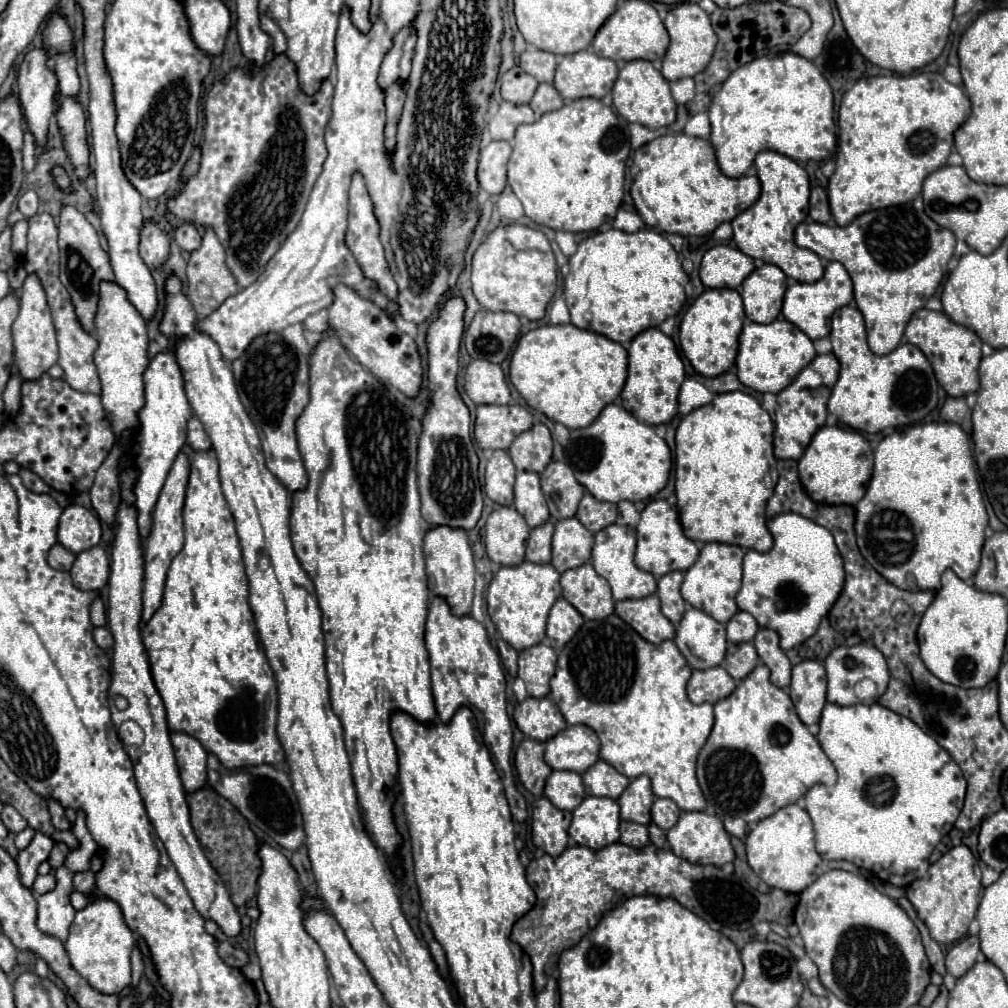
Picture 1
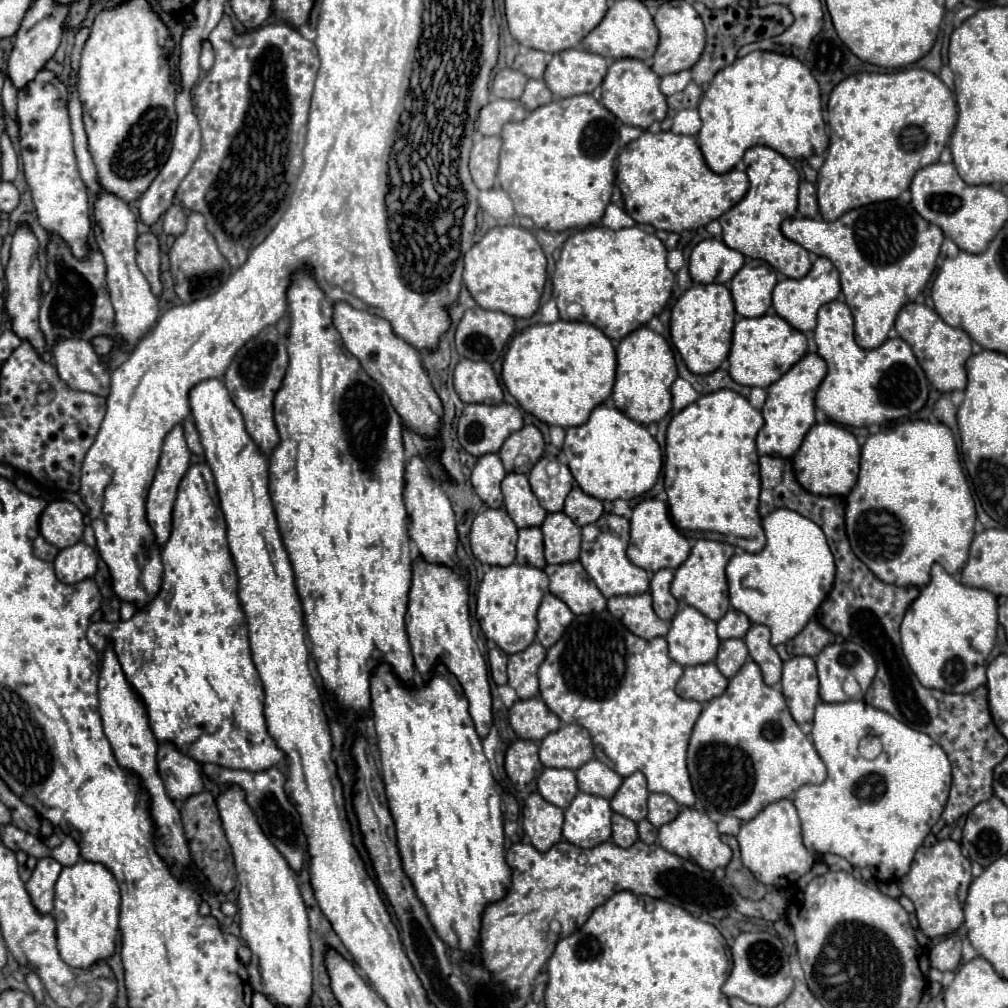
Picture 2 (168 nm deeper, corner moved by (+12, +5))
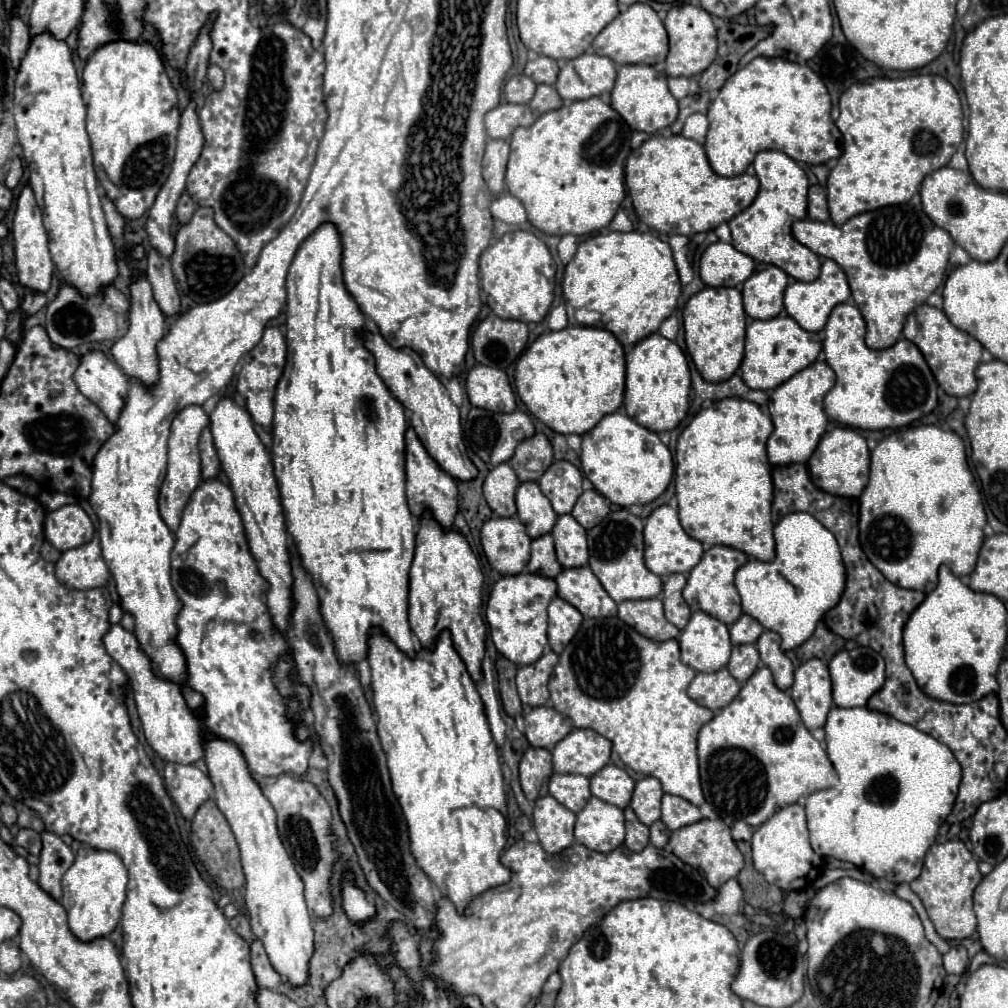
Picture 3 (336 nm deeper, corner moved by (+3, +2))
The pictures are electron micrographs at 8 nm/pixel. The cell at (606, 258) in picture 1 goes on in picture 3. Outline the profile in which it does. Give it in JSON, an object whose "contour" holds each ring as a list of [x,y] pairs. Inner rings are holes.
{"contour":[[[609,231],[585,239],[571,263],[565,267],[563,296],[569,325],[598,326],[611,331],[623,345],[635,345],[647,335],[655,333],[659,325],[673,313],[681,295],[681,283],[667,241],[653,233],[641,231]]]}

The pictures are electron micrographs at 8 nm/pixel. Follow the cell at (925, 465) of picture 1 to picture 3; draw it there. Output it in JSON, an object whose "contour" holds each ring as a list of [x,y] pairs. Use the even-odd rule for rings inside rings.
{"contour":[[[919,424],[917,426],[909,426],[901,429],[893,435],[889,435],[887,439],[883,439],[871,453],[869,469],[869,481],[861,495],[861,511],[859,511],[859,541],[863,547],[863,553],[867,555],[867,559],[897,587],[903,589],[915,589],[915,591],[923,591],[923,593],[931,593],[937,585],[937,569],[939,565],[949,565],[951,563],[951,571],[961,577],[961,575],[971,575],[975,563],[977,563],[977,555],[983,543],[983,527],[987,523],[985,517],[985,509],[981,503],[981,495],[979,495],[979,487],[975,483],[975,477],[967,465],[967,455],[965,455],[965,445],[961,441],[961,437],[953,431],[943,431],[939,425]]]}

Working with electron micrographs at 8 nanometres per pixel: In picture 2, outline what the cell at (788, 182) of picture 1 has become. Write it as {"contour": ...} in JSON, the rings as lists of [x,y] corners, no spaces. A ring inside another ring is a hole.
{"contour":[[[768,146],[750,148],[744,154],[744,164],[750,178],[750,188],[734,208],[720,216],[718,222],[722,226],[723,242],[726,242],[726,246],[742,252],[744,256],[766,260],[768,264],[772,264],[772,268],[776,268],[788,278],[804,278],[812,266],[808,250],[784,238],[784,234],[780,232],[782,220],[797,213],[800,176],[796,168],[782,154]]]}

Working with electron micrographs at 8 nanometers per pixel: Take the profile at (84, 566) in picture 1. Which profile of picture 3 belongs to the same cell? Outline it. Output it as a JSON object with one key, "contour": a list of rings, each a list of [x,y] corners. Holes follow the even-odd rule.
{"contour":[[[99,539],[65,551],[55,563],[55,575],[67,589],[105,587],[111,573],[101,557]]]}

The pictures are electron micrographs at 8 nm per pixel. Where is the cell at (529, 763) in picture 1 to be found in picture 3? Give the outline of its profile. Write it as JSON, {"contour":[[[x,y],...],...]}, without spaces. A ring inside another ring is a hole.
{"contour":[[[535,747],[527,749],[519,765],[519,777],[521,777],[523,793],[529,801],[535,801],[541,795],[541,789],[551,775],[553,775],[551,751],[535,749]]]}

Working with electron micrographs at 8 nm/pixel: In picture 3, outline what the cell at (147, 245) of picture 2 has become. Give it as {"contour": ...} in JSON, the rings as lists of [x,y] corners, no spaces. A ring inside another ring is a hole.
{"contour":[[[157,251],[147,253],[147,279],[153,287],[153,297],[167,317],[175,317],[181,309],[181,299],[175,287],[169,259],[157,255]]]}

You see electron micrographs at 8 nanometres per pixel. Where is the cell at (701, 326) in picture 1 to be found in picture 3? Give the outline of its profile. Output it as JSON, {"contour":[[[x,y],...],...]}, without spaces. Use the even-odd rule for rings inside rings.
{"contour":[[[705,287],[695,293],[683,309],[683,330],[686,351],[705,381],[721,383],[729,379],[743,359],[747,315],[741,291],[735,287]]]}

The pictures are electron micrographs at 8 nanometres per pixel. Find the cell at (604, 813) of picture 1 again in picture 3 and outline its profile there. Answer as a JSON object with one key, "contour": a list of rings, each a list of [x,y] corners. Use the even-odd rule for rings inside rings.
{"contour":[[[591,797],[585,809],[577,815],[575,837],[591,851],[609,853],[625,841],[623,811],[597,797]]]}

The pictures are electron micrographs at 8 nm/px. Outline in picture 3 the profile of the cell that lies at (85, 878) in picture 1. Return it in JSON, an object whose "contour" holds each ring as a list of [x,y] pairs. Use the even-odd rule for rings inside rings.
{"contour":[[[79,847],[73,865],[63,875],[61,905],[69,915],[71,933],[81,941],[107,937],[121,919],[125,887],[127,887],[127,869],[117,853],[93,847]]]}

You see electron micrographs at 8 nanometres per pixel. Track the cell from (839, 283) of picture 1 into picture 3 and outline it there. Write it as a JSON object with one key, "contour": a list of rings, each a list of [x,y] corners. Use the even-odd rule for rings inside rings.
{"contour":[[[827,259],[821,267],[821,275],[815,281],[811,281],[811,283],[795,281],[785,289],[785,309],[793,319],[797,319],[797,323],[801,323],[801,327],[805,327],[805,331],[821,331],[827,323],[831,309],[835,305],[847,301],[849,295],[851,295],[851,291],[849,291],[845,273],[841,271],[841,267],[835,261]]]}

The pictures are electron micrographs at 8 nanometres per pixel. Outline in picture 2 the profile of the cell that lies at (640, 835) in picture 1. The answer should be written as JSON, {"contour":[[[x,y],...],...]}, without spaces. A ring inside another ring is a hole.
{"contour":[[[612,814],[612,842],[622,848],[630,848],[636,840],[638,840],[636,822],[628,820],[626,816]]]}

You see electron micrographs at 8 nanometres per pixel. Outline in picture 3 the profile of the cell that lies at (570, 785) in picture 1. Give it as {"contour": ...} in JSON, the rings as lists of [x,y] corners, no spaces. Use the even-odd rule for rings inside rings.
{"contour":[[[553,773],[549,781],[549,795],[553,795],[561,805],[579,813],[591,797],[589,779],[583,775],[561,775]]]}

